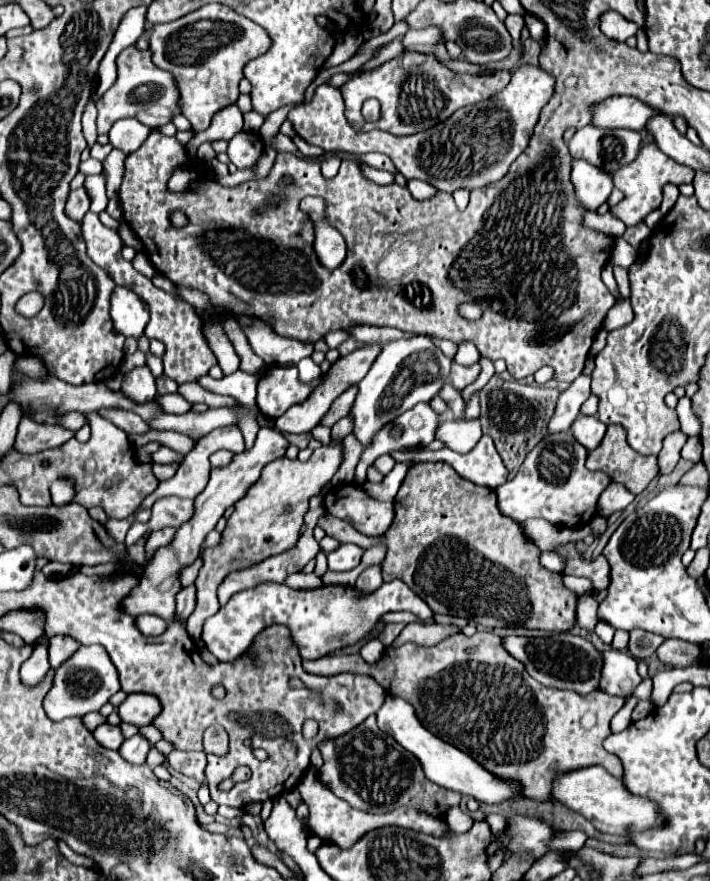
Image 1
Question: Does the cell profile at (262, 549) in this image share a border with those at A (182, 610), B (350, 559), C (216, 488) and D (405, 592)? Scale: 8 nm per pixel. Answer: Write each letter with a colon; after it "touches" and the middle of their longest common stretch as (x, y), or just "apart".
A: touches (195, 602)
B: apart
C: touches (257, 479)
D: touches (206, 619)

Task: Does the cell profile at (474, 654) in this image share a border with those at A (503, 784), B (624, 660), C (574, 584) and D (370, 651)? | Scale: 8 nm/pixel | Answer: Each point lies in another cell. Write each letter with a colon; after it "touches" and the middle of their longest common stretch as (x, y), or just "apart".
A: touches (454, 745)
B: touches (612, 694)
C: apart
D: touches (373, 661)

